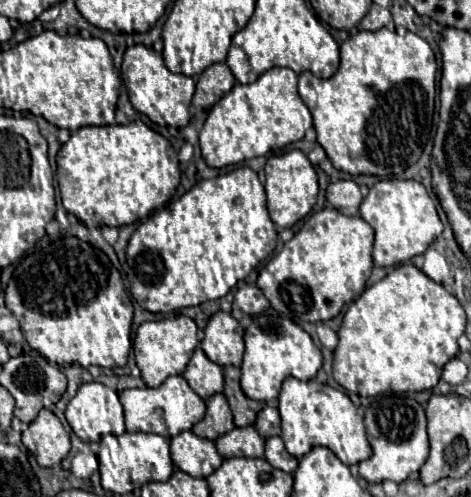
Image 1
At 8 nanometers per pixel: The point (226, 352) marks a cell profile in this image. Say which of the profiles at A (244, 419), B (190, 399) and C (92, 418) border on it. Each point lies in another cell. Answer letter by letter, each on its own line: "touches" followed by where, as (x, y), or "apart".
A: touches (231, 365)
B: apart
C: apart

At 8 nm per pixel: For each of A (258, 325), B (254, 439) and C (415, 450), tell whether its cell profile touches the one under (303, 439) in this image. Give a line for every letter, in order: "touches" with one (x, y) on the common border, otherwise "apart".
A: touches (293, 377)
B: apart
C: touches (367, 438)

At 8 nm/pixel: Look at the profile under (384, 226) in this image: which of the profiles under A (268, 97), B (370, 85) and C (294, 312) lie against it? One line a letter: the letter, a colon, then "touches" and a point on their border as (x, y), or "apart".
A: apart
B: touches (388, 178)
C: touches (373, 238)

